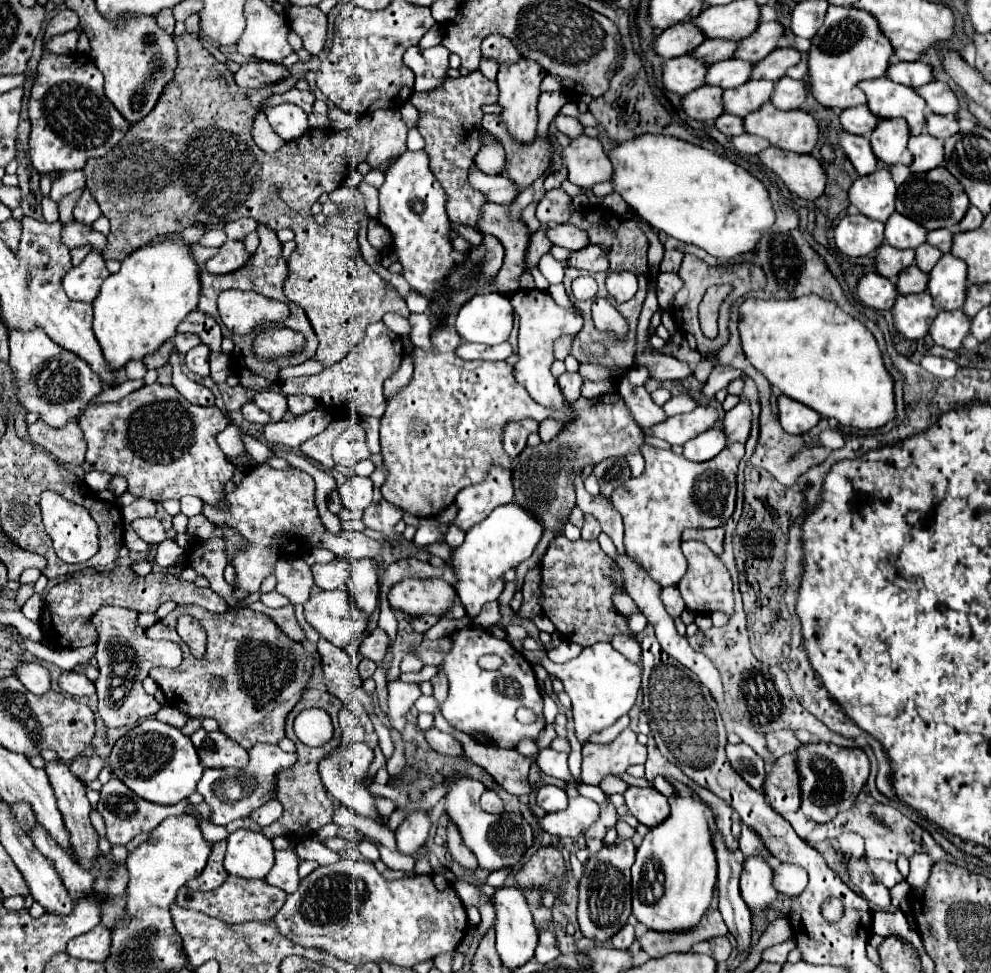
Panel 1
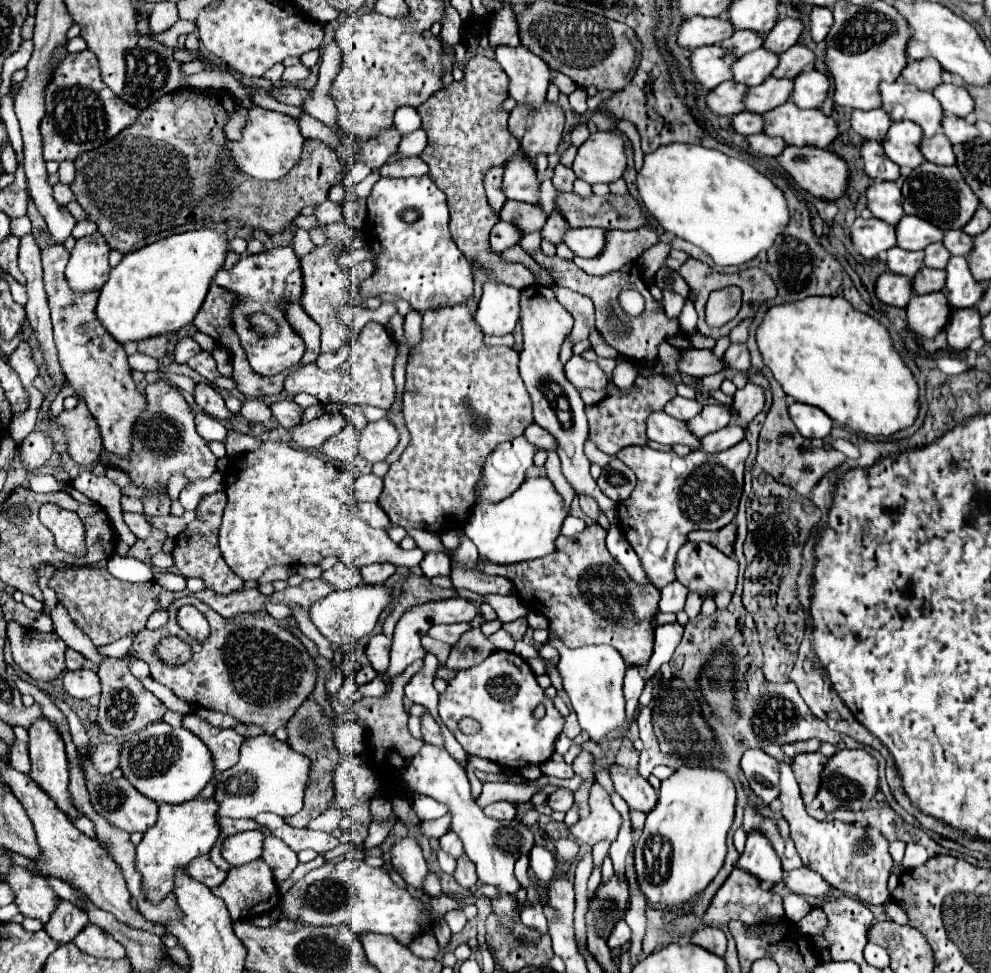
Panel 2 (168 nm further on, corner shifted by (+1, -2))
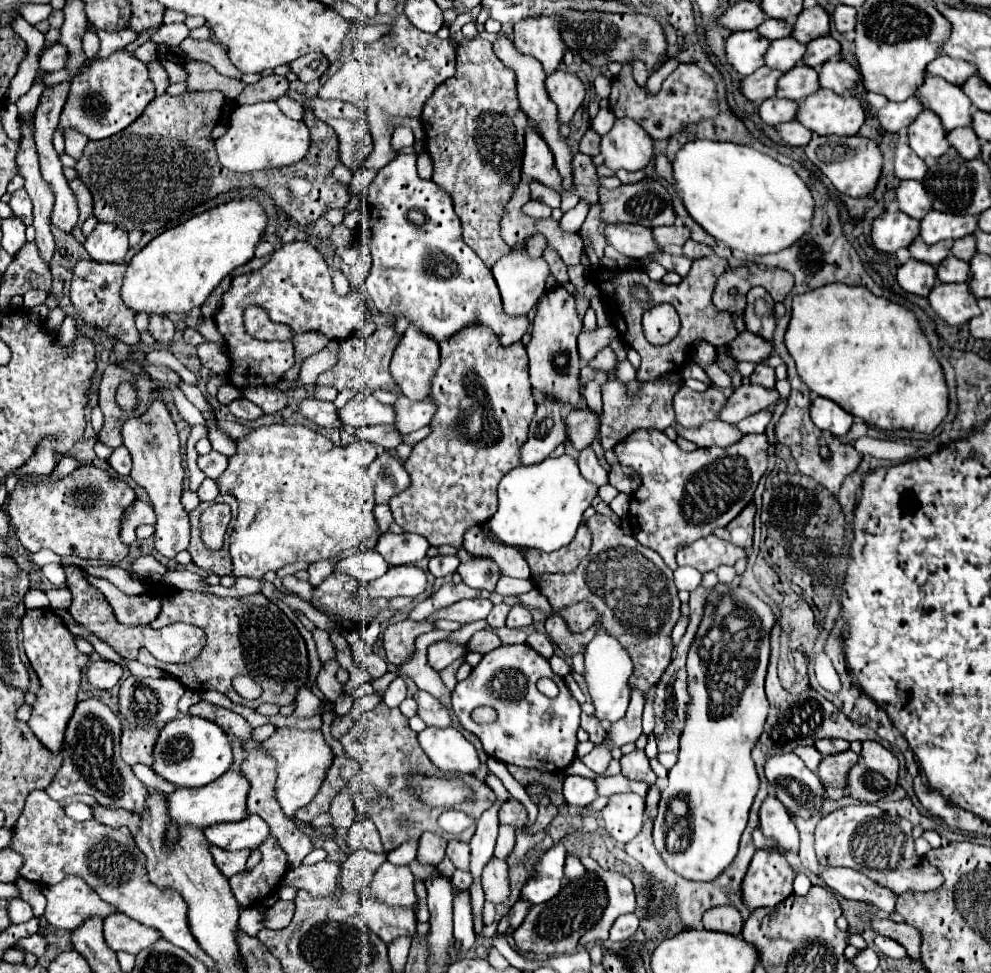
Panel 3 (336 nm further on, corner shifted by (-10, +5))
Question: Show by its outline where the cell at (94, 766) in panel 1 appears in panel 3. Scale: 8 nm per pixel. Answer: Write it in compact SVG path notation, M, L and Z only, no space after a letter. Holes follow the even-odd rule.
M125 728L121 734L121 758L127 764L147 764L151 766L151 748L155 744L157 728Z

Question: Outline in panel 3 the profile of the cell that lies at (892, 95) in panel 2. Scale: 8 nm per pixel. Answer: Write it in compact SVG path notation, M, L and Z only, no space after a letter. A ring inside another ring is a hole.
M927 76L923 86L917 88L915 96L923 104L923 108L933 110L947 132L969 126L971 124L971 112L975 112L975 106L959 86L949 84L941 76Z

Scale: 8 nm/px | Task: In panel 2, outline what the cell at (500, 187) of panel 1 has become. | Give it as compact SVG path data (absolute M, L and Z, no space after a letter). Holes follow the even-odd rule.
M520 153L504 167L504 193L508 199L538 203L540 181L536 177L536 167L534 163L528 163L528 159L520 159Z

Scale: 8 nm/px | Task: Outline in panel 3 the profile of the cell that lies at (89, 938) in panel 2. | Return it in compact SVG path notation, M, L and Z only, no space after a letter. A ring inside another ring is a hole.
M115 912L105 918L103 936L111 950L125 950L129 954L139 954L155 940L159 940L159 932L155 928L147 928L121 912Z

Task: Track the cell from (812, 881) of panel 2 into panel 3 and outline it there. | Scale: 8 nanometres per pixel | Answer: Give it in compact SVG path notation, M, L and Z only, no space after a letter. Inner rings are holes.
M827 866L821 874L819 880L835 894L841 894L847 900L859 900L867 902L871 906L879 906L881 910L891 912L895 908L897 894L875 886L865 874L853 870L853 868L833 868Z

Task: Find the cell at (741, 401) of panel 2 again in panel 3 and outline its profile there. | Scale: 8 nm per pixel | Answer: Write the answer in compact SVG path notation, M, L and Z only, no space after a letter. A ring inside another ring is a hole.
M757 364L755 372L751 374L751 382L759 384L763 388L775 388L775 370L765 364Z

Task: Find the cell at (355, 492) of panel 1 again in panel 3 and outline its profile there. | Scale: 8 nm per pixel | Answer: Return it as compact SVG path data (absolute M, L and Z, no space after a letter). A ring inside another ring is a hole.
M381 454L369 466L369 478L375 482L375 502L387 504L395 494L409 486L409 474L403 462L391 454Z

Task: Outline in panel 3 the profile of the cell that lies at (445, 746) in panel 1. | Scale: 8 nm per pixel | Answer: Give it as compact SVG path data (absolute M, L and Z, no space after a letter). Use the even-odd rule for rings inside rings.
M417 690L415 696L413 696L419 704L419 716L423 718L423 722L427 726L435 726L435 728L447 728L451 722L449 722L449 714L447 710L443 708L443 704L431 696L429 692L423 692L423 690Z

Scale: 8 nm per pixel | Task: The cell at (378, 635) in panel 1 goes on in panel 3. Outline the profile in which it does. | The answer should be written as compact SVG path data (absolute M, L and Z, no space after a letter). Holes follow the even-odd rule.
M403 620L387 626L383 634L383 648L387 652L387 660L395 666L407 662L415 648L413 646L415 638L429 630L435 630L435 626L427 622L413 622L413 620Z

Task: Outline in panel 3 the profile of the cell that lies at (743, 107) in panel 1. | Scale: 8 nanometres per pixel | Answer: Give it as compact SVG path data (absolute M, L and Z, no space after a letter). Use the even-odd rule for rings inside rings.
M797 64L795 68L791 68L789 72L785 72L781 78L779 78L779 84L777 84L777 98L789 98L789 100L803 100L807 98L809 94L817 92L819 90L819 82L817 82L817 72L813 68L807 68L807 66L801 66Z

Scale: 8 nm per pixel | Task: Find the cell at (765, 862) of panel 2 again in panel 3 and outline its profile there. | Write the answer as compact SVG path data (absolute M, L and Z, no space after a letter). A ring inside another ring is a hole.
M767 796L759 810L759 828L765 838L775 840L779 852L797 852L799 850L799 832L789 816L789 812L779 804L777 798Z

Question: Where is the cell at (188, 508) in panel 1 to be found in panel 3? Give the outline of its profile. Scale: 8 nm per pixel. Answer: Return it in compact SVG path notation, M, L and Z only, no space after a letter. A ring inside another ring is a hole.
M205 478L203 484L197 490L197 496L199 496L201 502L213 502L219 496L219 484L217 484L217 480Z

